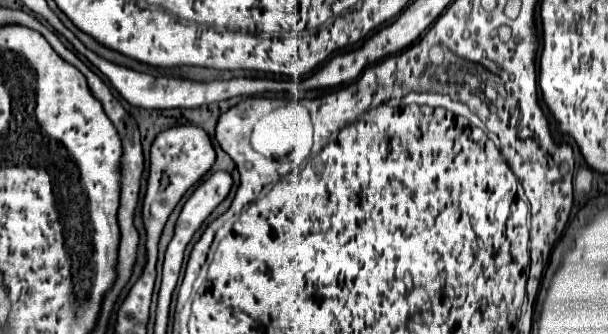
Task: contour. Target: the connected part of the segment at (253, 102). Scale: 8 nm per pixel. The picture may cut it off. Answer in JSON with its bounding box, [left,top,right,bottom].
[216,97,268,163]

